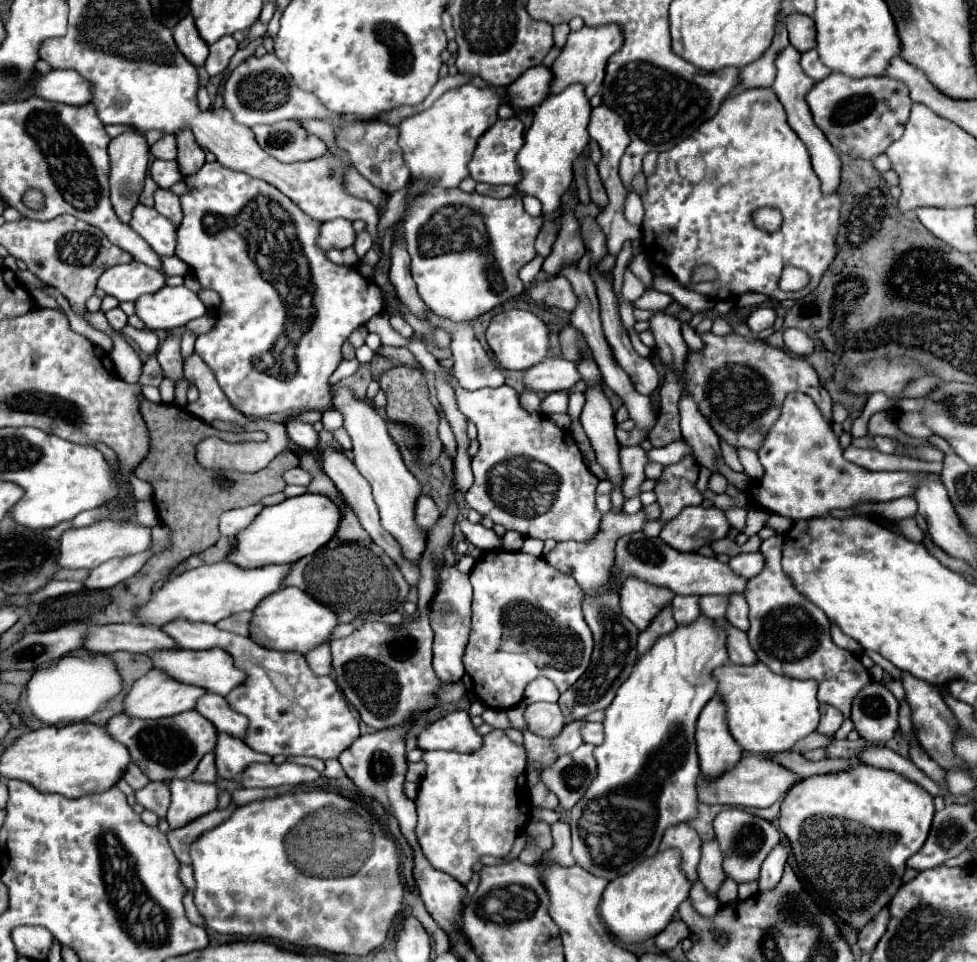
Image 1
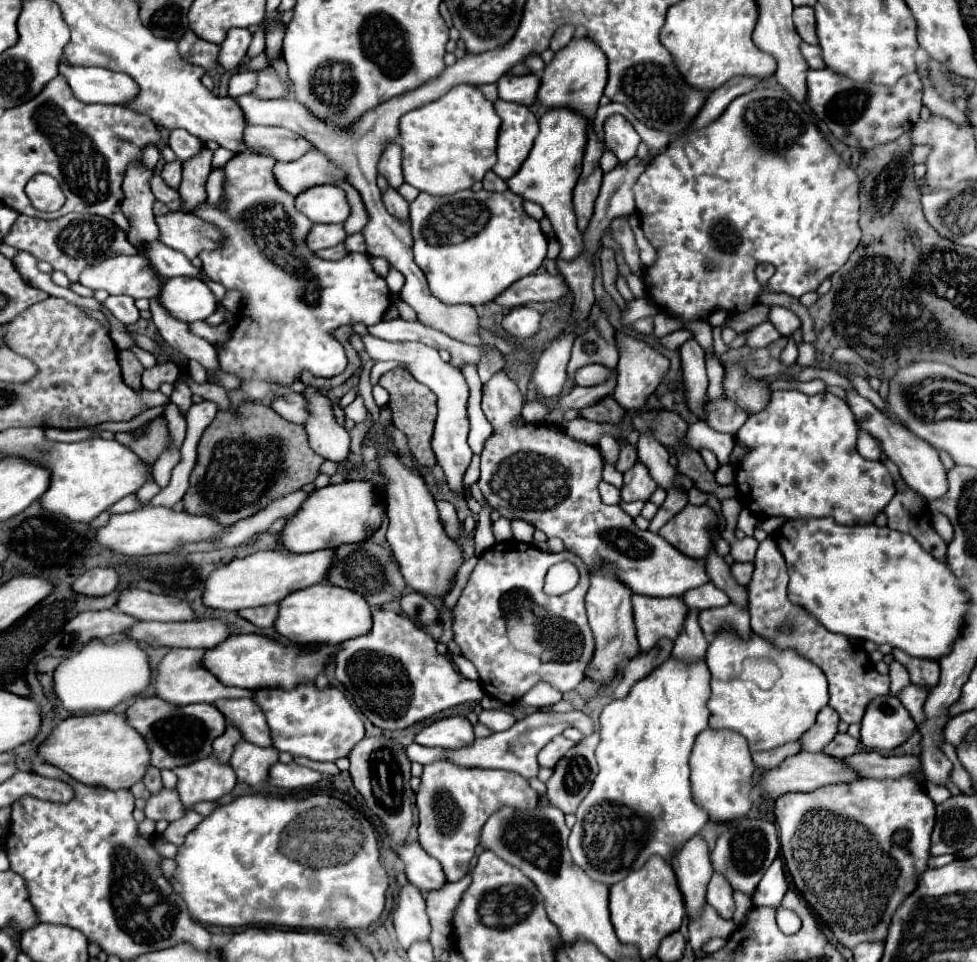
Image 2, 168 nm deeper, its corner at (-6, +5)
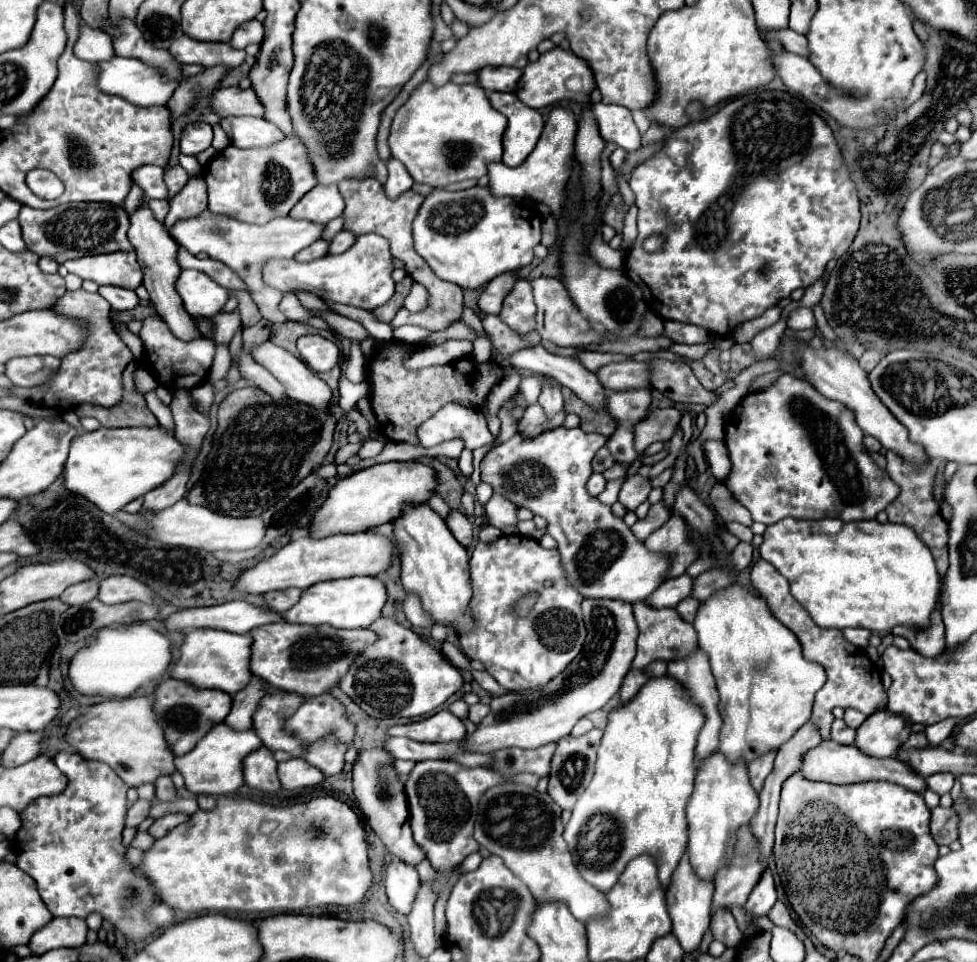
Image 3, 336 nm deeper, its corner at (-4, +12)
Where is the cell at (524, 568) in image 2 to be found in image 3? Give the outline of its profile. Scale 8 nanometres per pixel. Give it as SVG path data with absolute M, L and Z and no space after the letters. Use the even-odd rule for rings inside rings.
M503 535L493 543L477 543L471 555L471 581L473 581L473 601L471 609L477 619L477 627L471 633L459 637L461 649L469 659L477 659L485 665L487 673L507 691L525 691L541 687L557 677L581 651L585 641L585 625L581 615L583 597L563 579L559 553L555 549L543 549L535 539L523 535ZM545 581L551 581L551 587L545 587ZM537 591L539 599L531 615L517 617L513 613L513 603L521 595Z

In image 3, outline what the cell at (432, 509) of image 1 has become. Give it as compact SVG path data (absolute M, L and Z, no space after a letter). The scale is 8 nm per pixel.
M451 511L449 519L447 519L447 527L451 529L451 533L455 535L455 539L463 545L463 547L469 547L473 543L473 523L467 515L463 515L461 511Z

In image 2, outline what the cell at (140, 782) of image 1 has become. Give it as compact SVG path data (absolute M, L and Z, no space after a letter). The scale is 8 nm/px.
M149 766L149 768L147 768L147 774L143 776L143 784L147 786L147 790L149 790L151 794L153 794L155 790L159 790L159 788L163 786L159 770L157 770L157 768L153 768L153 766Z

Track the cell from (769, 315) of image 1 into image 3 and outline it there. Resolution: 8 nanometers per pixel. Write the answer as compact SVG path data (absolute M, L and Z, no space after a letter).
M797 307L791 311L789 321L787 321L791 331L801 331L801 329L815 329L815 315L811 307Z

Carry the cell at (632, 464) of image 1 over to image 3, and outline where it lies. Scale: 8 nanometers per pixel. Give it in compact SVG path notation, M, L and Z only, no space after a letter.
M631 475L627 477L619 491L619 503L625 505L627 511L635 511L647 499L649 491L651 491L649 479L643 479L641 475Z

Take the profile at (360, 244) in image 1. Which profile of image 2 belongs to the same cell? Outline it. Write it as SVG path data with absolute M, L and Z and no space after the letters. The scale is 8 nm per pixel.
M359 232L359 234L351 234L351 236L345 240L345 246L347 246L349 252L361 252L361 254L367 252L367 244L365 244L365 238L363 238L361 232Z

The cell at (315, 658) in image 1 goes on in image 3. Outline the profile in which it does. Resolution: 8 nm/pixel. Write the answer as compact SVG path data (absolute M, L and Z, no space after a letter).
M197 629L185 635L181 645L181 657L173 663L171 677L187 681L199 689L221 689L229 695L241 691L249 679L249 661L251 661L251 635L237 635L221 629Z

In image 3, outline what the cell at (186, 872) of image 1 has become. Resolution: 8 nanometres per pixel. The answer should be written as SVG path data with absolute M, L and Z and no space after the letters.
M137 831L135 833L135 837L133 837L133 841L131 841L131 847L137 847L137 849L141 849L141 851L145 851L145 849L149 849L151 845L153 845L153 837L149 837L149 833L145 833L145 831Z

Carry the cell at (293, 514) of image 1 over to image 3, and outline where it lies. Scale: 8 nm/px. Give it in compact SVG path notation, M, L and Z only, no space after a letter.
M389 461L361 469L341 479L331 491L323 507L311 521L311 537L321 539L335 533L361 533L383 523L395 521L405 505L423 505L437 491L437 473L421 461Z

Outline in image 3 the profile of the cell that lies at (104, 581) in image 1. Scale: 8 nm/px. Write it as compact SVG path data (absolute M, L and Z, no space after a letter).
M91 579L91 581L83 581L83 583L75 583L75 585L69 585L63 595L61 595L61 601L65 605L85 605L89 603L91 599L97 597L97 591L99 591L99 581L97 579Z

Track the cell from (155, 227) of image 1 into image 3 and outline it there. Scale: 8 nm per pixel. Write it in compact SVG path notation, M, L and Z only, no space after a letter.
M203 211L199 217L179 221L171 231L171 237L183 245L189 253L207 253L209 257L223 261L233 271L239 273L239 277L251 287L251 297L261 309L261 315L273 323L285 323L289 321L283 313L279 313L277 305L283 297L283 293L275 291L267 283L263 283L263 265L273 259L291 259L295 253L299 253L303 247L309 247L313 241L321 239L323 225L309 223L309 221L293 221L291 217L277 217L269 221L267 225L249 225L235 221L231 217L213 215L211 211Z

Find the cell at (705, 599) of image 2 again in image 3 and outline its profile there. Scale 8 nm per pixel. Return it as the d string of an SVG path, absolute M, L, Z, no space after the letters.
M689 575L667 579L661 583L661 587L657 587L657 591L653 591L653 595L645 599L645 603L649 603L649 607L653 609L675 607L681 599L685 599L691 593L691 587L693 587L693 579Z

